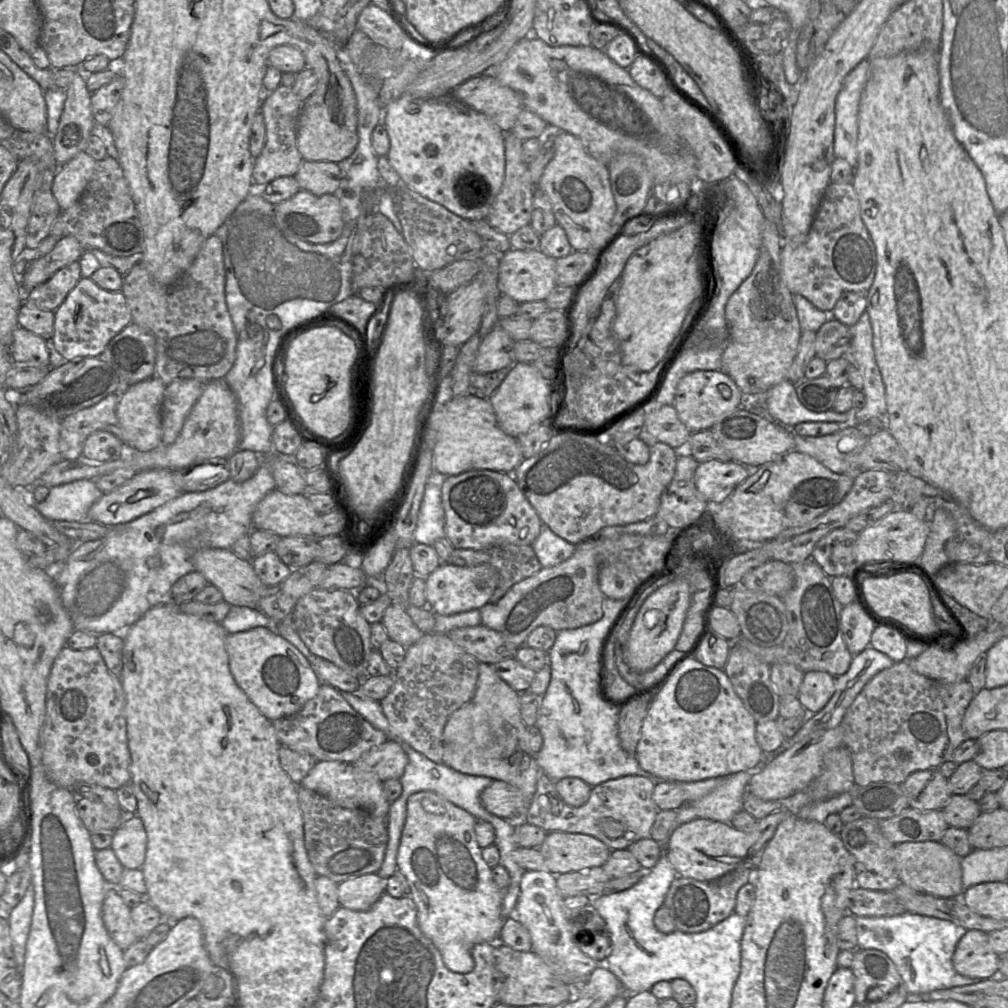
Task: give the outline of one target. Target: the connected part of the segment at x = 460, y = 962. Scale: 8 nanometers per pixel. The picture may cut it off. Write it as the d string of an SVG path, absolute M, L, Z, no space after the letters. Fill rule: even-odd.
M420 791L413 793L407 799L407 813L403 826L400 844L397 853L397 869L406 877L411 889L411 898L417 907L417 922L421 932L434 944L441 954L444 965L452 972L467 974L474 969L474 960L471 956L471 948L479 943L489 943L500 936L504 925L502 916L502 901L505 890L501 890L495 884L490 868L482 857L482 848L478 845L474 826L477 819L466 810L456 806L443 796L432 791Z

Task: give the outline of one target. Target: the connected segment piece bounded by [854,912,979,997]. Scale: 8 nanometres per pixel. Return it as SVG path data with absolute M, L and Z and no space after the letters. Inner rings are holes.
M906 912L891 917L854 916L856 920L857 948L876 949L885 953L894 963L907 992L911 997L920 997L931 991L976 983L977 979L959 974L952 965L952 956L966 929L948 920Z

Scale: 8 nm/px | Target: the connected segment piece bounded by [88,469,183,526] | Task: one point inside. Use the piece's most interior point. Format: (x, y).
(146, 490)

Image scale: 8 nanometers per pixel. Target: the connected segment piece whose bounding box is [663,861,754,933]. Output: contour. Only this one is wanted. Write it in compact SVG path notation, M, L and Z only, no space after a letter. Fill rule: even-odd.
M750 861L741 863L735 869L709 882L677 877L671 884L663 905L670 910L677 930L689 933L703 932L734 912L738 891L753 880L753 877L754 866Z

